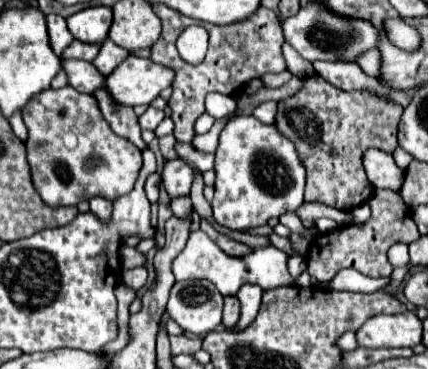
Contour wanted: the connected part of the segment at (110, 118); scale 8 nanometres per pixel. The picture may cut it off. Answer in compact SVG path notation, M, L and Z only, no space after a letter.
M97 88L93 92L93 96L99 102L103 118L109 122L113 132L127 138L139 150L145 150L147 146L141 140L141 128L139 128L139 122L137 122L137 116L135 116L133 108L123 108L123 106L113 104L113 100L111 100L111 96L109 96L109 92L105 88Z

